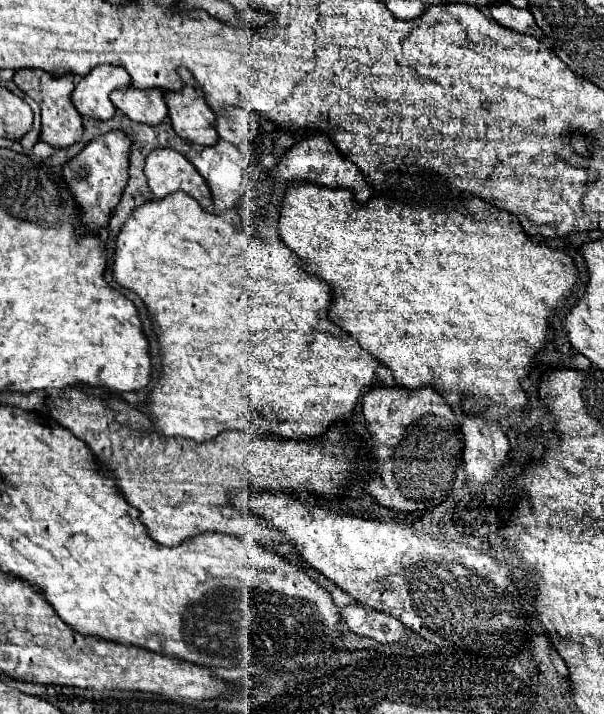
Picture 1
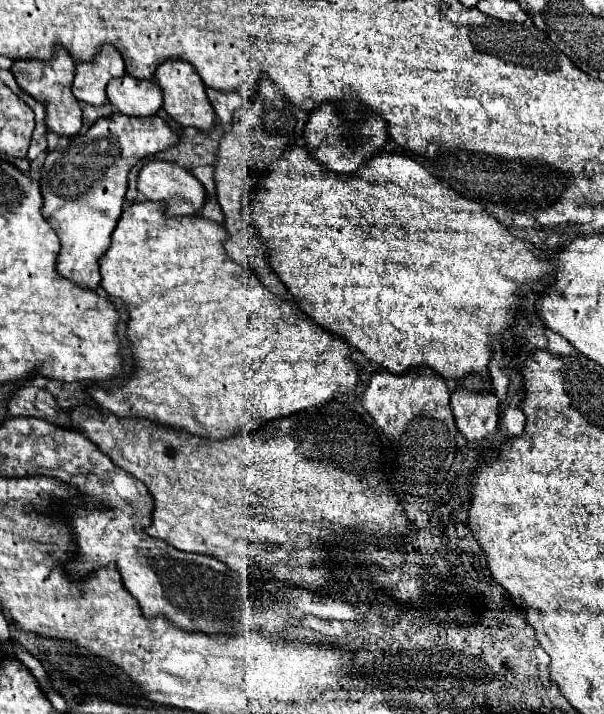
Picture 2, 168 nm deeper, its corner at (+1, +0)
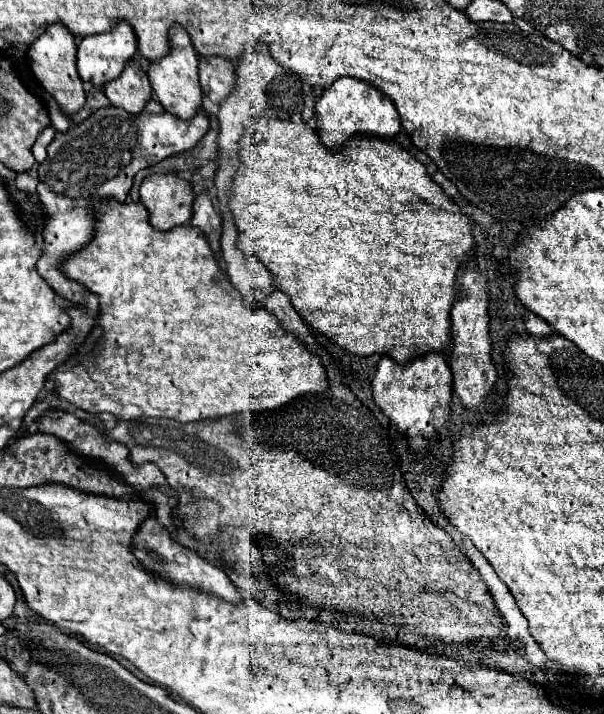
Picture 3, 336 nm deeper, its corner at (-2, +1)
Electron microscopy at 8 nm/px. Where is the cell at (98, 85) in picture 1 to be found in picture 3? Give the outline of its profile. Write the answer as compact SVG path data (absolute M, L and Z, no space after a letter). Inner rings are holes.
M119 23L115 25L115 29L107 31L107 33L99 33L99 35L91 35L79 41L79 49L77 49L77 73L81 77L81 81L89 81L95 87L103 87L107 81L113 81L115 77L121 75L123 67L135 57L137 53L137 39L131 27L127 27L127 23Z

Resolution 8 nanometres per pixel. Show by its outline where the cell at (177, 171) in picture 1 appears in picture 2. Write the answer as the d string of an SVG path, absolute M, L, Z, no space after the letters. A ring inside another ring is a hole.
M152 160L140 170L138 192L144 194L146 200L164 202L166 216L192 216L204 206L204 198L206 198L204 186L188 170L180 168L174 162L162 162L162 160Z

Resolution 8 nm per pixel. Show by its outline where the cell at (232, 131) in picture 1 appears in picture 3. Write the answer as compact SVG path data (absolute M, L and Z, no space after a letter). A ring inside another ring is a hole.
M199 57L199 77L201 77L201 87L203 93L217 105L221 105L235 89L235 67L233 63L221 59L221 57L211 57L209 61Z

